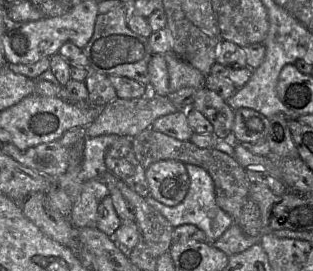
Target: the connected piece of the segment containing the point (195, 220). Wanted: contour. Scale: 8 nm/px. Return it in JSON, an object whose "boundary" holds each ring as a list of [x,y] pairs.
{"boundary":[[[192,164],[185,166],[189,176],[189,190],[182,202],[176,206],[167,206],[150,195],[145,197],[146,202],[158,210],[174,228],[183,224],[195,225],[204,232],[205,242],[213,244],[234,223],[234,220],[217,205],[214,182],[207,171]]]}

